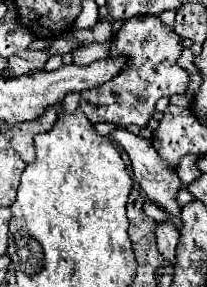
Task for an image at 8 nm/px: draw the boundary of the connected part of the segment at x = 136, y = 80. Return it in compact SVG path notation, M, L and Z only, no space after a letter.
M133 16L117 32L117 40L111 46L109 56L125 56L129 66L109 80L107 84L81 92L79 108L91 122L113 122L119 126L145 126L155 110L155 104L163 96L173 96L187 90L189 74L177 64L183 44L173 28L161 24L157 16Z

